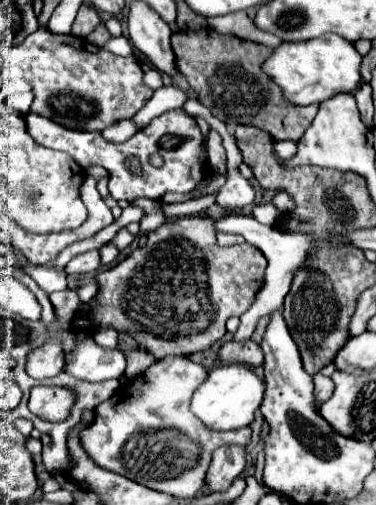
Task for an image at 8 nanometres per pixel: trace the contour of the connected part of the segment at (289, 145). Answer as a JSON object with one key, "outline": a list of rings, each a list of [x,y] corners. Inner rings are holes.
{"outline":[[[277,141],[275,151],[283,159],[291,159],[297,153],[297,143],[295,141]]]}

